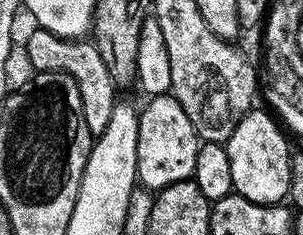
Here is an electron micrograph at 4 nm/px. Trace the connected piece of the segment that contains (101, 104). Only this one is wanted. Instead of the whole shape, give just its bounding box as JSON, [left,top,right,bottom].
[25,38,119,136]

